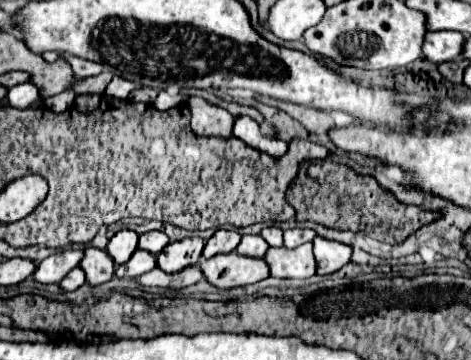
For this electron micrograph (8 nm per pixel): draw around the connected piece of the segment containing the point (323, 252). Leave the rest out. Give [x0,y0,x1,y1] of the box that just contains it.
[314,237,352,275]

